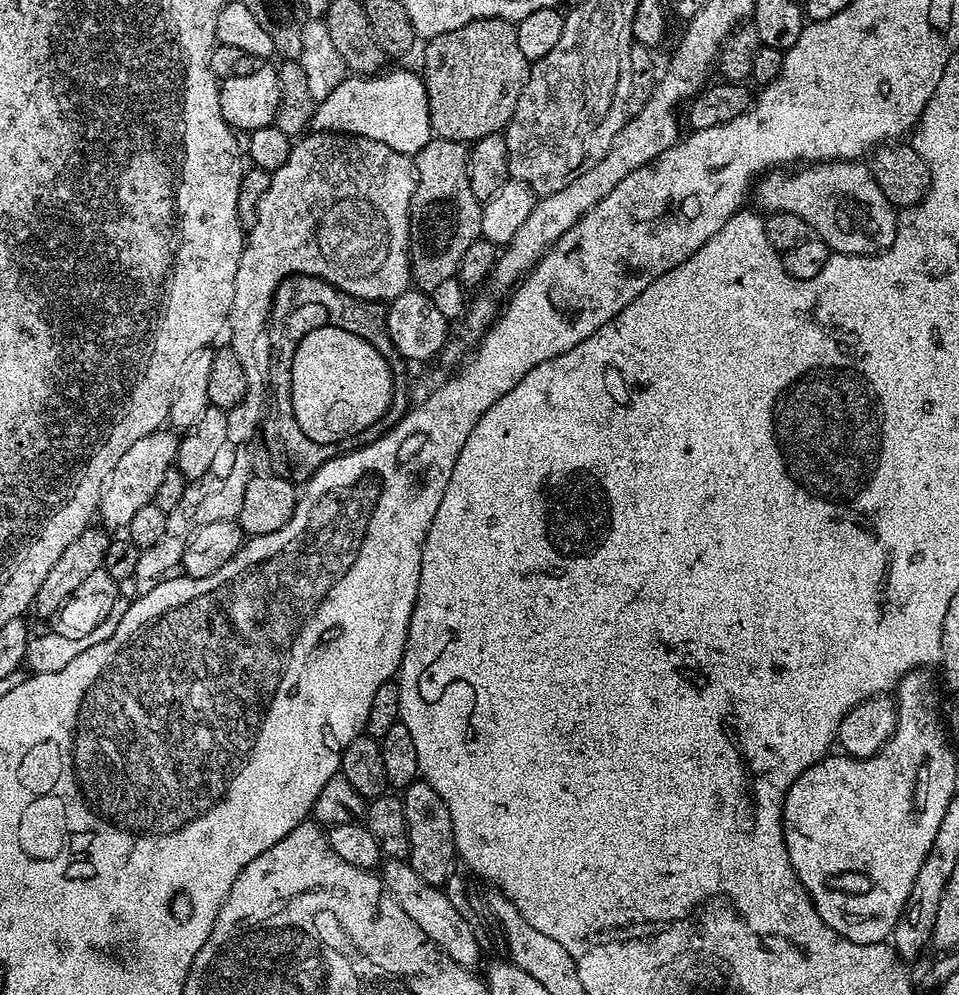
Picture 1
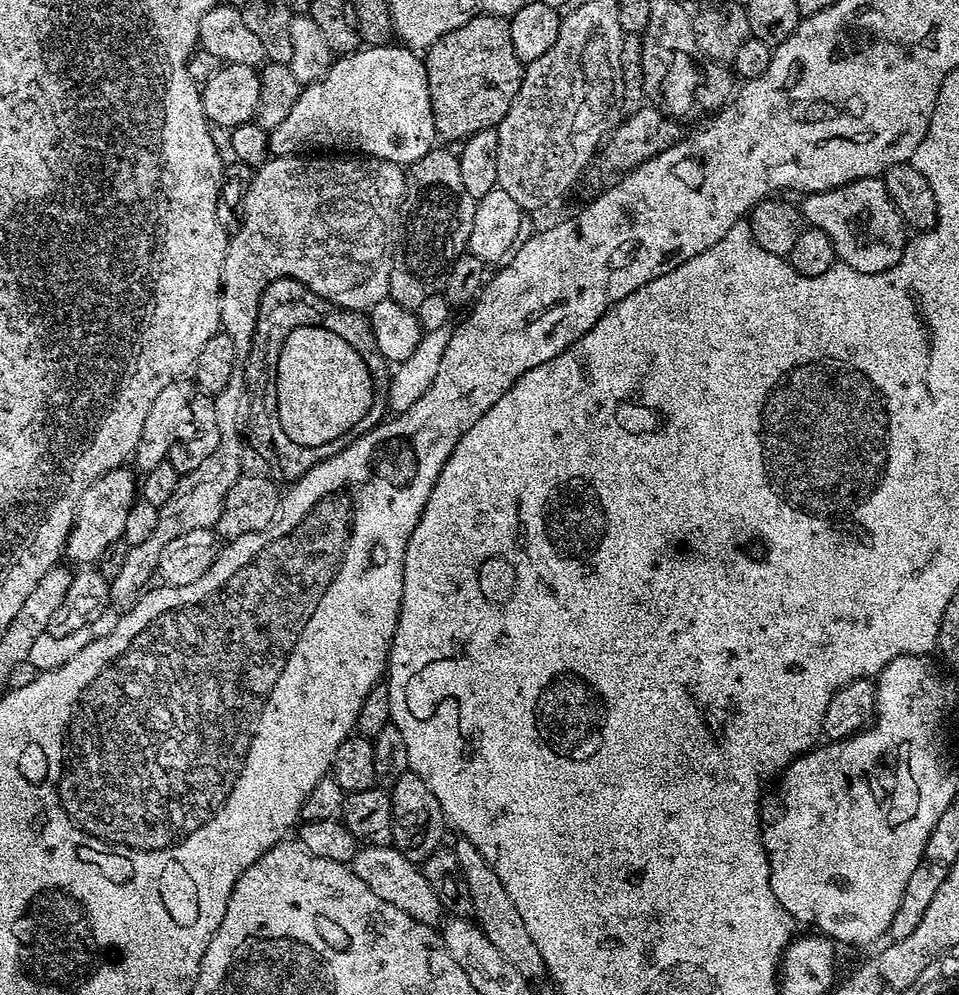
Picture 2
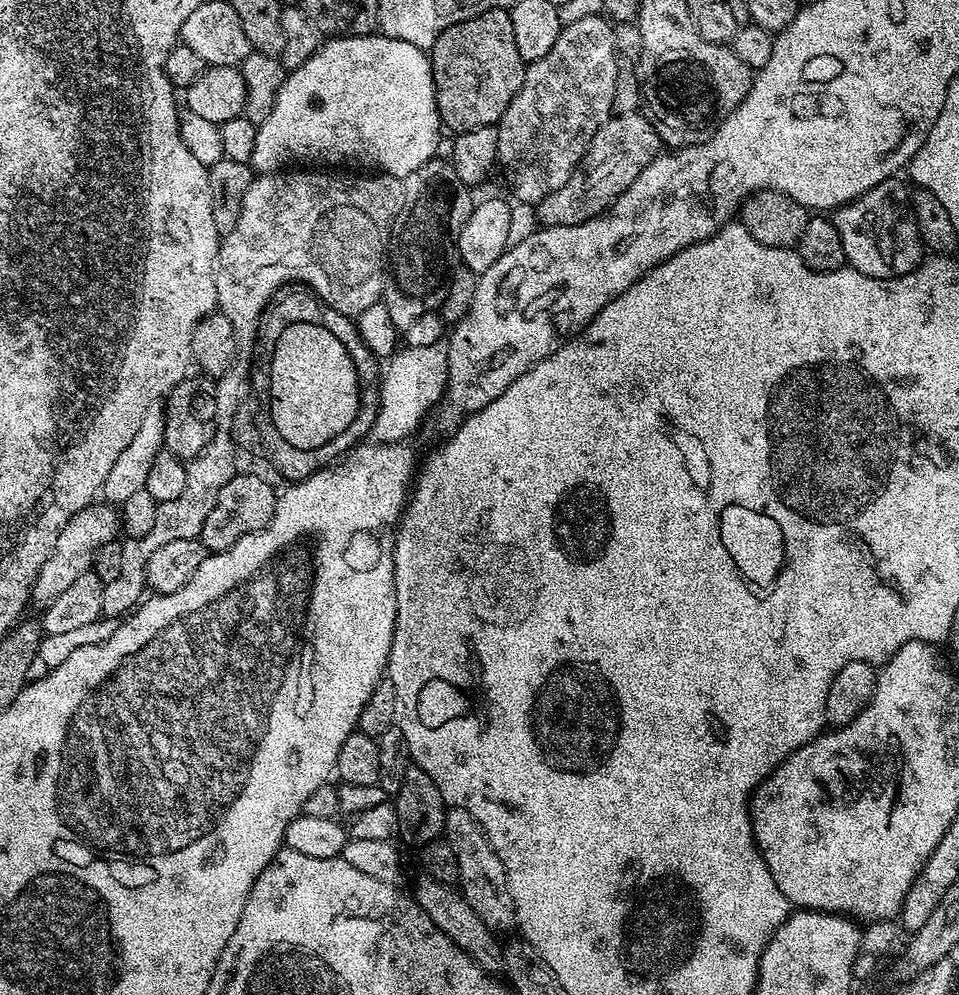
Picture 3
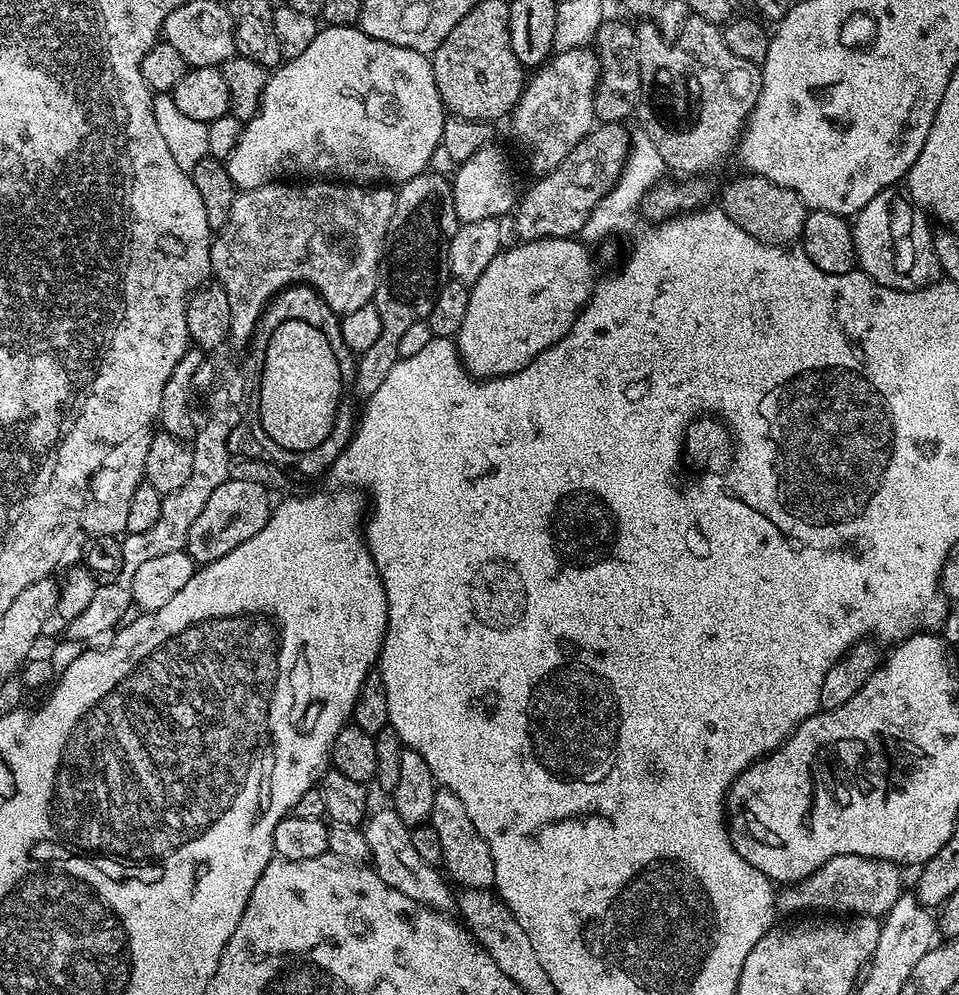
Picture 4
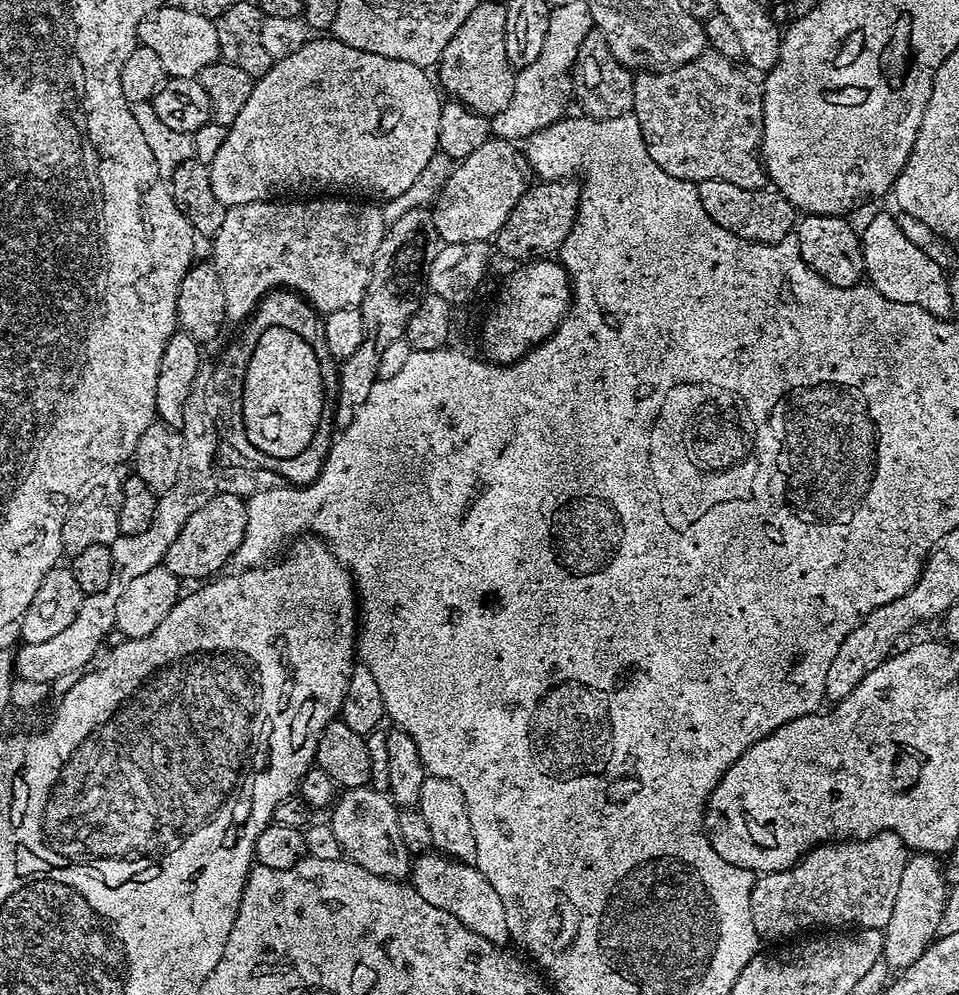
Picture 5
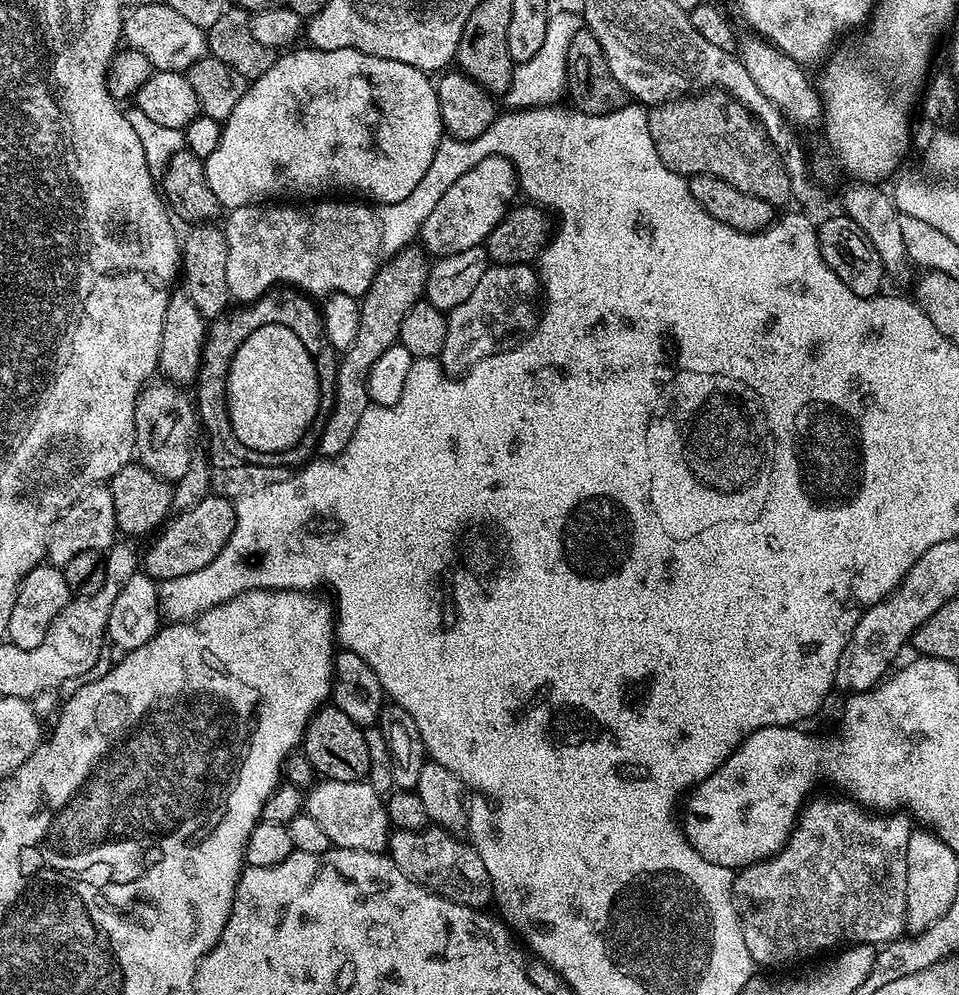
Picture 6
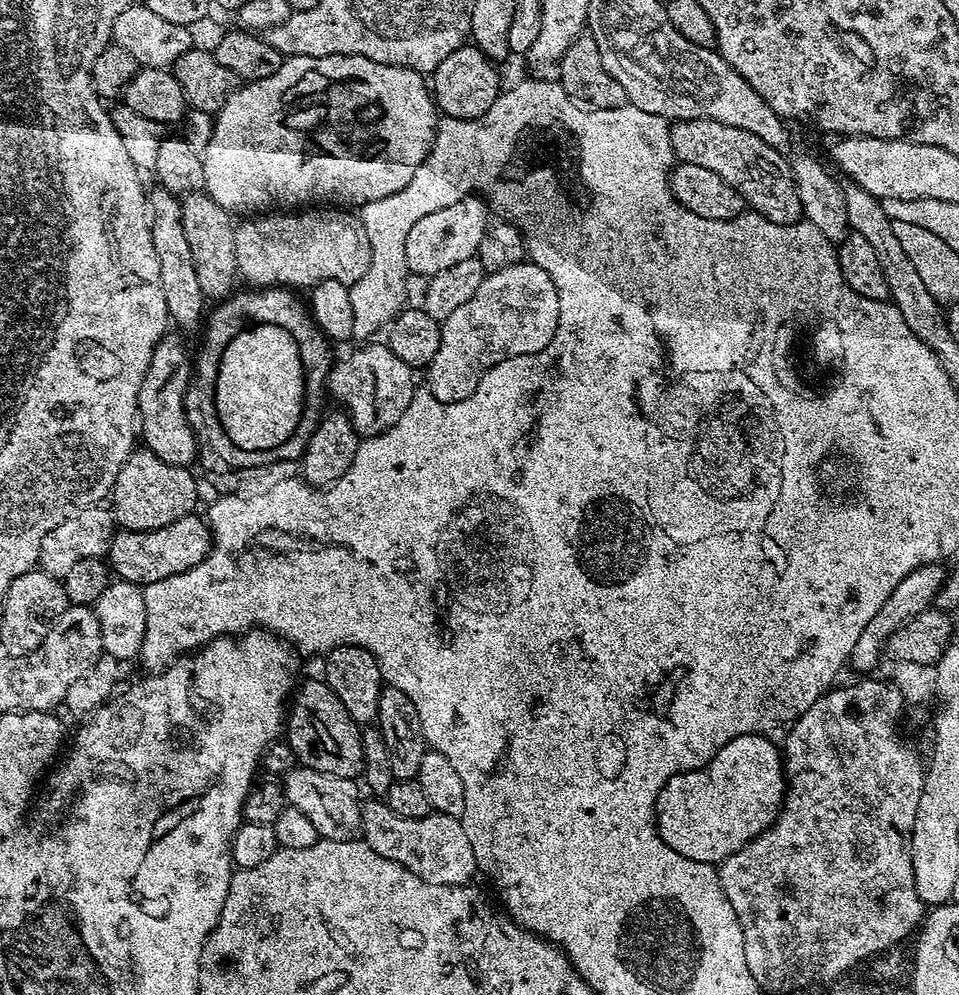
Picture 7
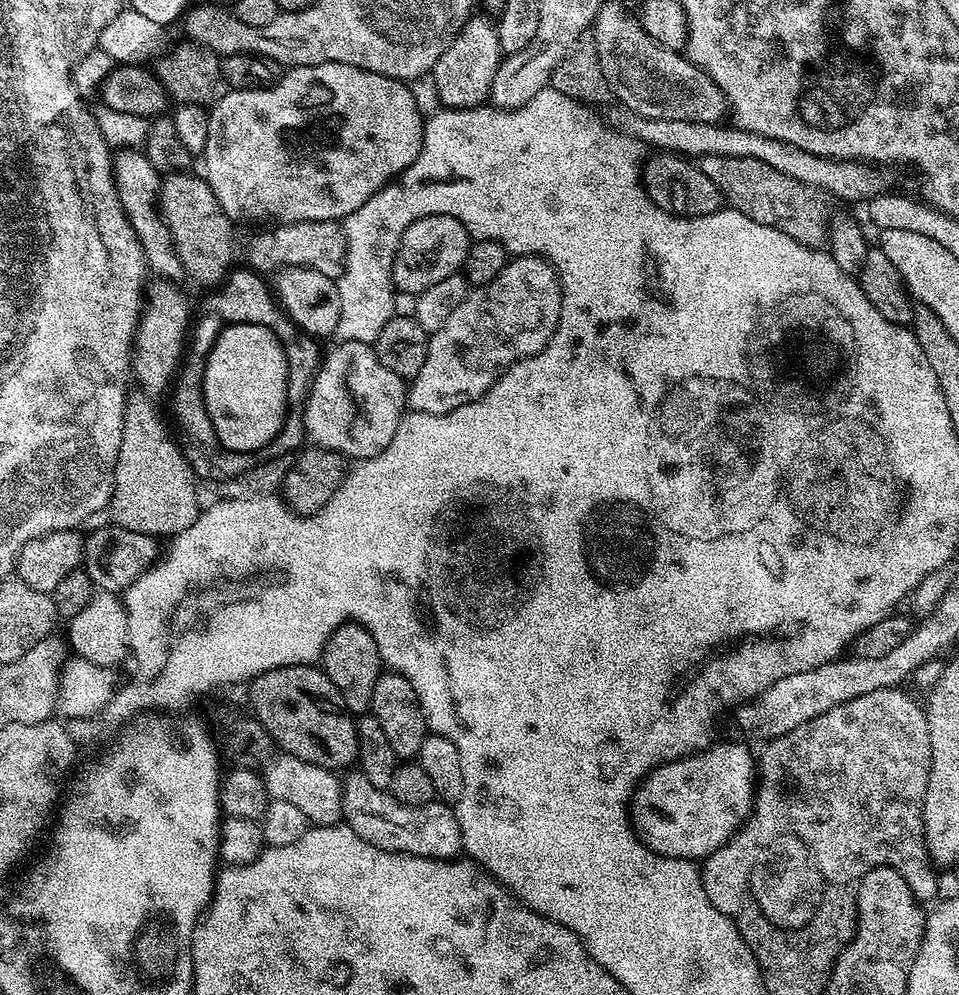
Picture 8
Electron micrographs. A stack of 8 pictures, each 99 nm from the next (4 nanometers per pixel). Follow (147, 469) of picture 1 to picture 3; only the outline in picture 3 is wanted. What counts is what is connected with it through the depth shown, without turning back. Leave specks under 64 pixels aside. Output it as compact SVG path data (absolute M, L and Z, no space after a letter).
M93 502L78 514L74 514L74 518L70 518L70 522L62 530L62 534L58 534L58 542L54 546L52 556L46 558L46 562L42 562L42 570L38 570L38 578L32 587L31 599L35 603L37 600L40 606L51 604L52 600L58 598L62 590L67 590L81 574L92 571L94 554L98 546L117 539L120 531L117 509L107 503Z

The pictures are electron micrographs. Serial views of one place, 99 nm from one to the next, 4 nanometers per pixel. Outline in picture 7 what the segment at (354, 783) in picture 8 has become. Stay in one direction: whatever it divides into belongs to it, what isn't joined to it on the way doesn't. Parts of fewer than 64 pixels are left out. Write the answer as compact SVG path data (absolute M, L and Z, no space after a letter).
M383 799L370 800L360 809L362 840L382 854L382 858L397 860L403 868L432 884L467 885L471 881L468 879L477 875L474 846L470 846L470 838L466 838L466 830L457 817L433 811L426 818L402 818L402 814L394 814Z

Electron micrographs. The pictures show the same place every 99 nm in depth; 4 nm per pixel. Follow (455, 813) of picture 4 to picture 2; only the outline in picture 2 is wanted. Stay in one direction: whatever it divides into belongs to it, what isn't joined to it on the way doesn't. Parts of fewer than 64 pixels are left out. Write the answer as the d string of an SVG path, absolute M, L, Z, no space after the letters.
M457 839L454 847L458 854L458 862L462 862L462 875L468 887L468 897L472 899L472 912L474 913L475 923L502 950L505 958L510 958L514 966L526 970L529 977L535 978L540 970L545 967L545 961L534 938L530 938L530 930L526 930L526 922L522 922L522 914L518 914L518 906L514 898L506 890L502 878L492 868L491 862L480 853L469 840Z

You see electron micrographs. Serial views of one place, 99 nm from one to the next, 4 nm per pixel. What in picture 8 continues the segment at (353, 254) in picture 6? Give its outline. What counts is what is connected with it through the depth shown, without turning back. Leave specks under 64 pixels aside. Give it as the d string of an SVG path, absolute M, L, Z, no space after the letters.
M335 220L282 224L260 231L264 232L258 233L248 244L247 263L261 274L285 268L309 268L318 270L318 274L336 278L344 271L346 238L343 227Z

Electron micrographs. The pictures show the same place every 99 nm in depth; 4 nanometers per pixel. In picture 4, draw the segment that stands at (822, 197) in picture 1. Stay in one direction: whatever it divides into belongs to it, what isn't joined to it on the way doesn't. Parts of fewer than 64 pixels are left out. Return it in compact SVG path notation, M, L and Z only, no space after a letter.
M895 187L886 188L883 192L874 194L874 198L866 202L866 206L862 206L862 210L856 213L851 221L852 241L859 271L864 272L872 280L878 281L884 288L896 288L899 292L913 292L919 288L927 288L941 275L940 263L934 254L933 233L928 232L924 224L916 228L916 216L912 213L913 201L903 191L900 191L901 193L896 191L900 190Z

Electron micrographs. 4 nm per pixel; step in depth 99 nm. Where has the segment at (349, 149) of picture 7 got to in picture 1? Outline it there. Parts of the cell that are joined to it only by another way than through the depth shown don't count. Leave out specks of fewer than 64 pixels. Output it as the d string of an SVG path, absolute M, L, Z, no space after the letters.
M400 68L388 71L371 76L349 75L341 84L334 86L334 90L330 90L327 98L317 103L311 127L318 132L370 138L407 156L420 152L422 146L434 139L424 81L417 73L415 76Z

